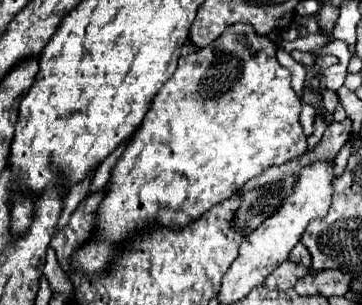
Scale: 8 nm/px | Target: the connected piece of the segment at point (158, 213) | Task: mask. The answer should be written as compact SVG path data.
M233 24L211 46L179 58L175 74L153 98L143 124L111 170L105 196L95 212L93 234L73 254L73 266L67 278L71 274L105 274L127 242L155 226L187 228L203 212L231 198L247 180L259 176L265 168L285 164L307 152L307 136L299 122L301 102L291 88L289 70L277 62L275 52L277 46L267 36L255 34L253 26Z

